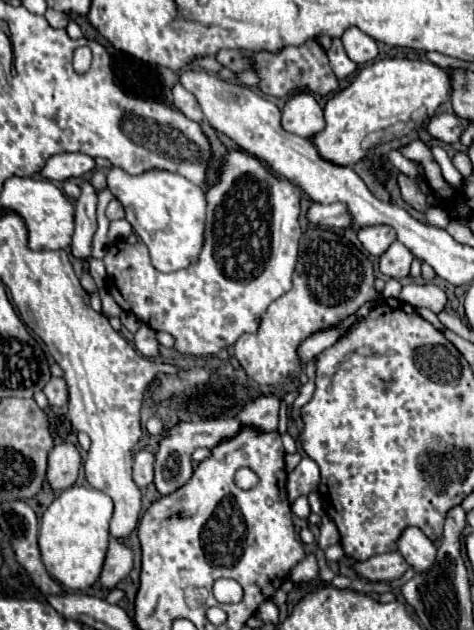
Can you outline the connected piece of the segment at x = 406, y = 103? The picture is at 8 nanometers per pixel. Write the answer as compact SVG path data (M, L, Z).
M382 58L362 68L362 72L352 80L350 86L336 92L324 106L324 118L326 126L324 130L316 132L312 138L312 144L318 148L318 154L336 164L336 166L348 166L354 168L368 150L372 150L378 144L384 144L388 140L400 140L408 136L414 128L424 124L426 118L430 118L436 108L450 98L450 78L444 68L434 66L426 60L408 60L408 58Z

